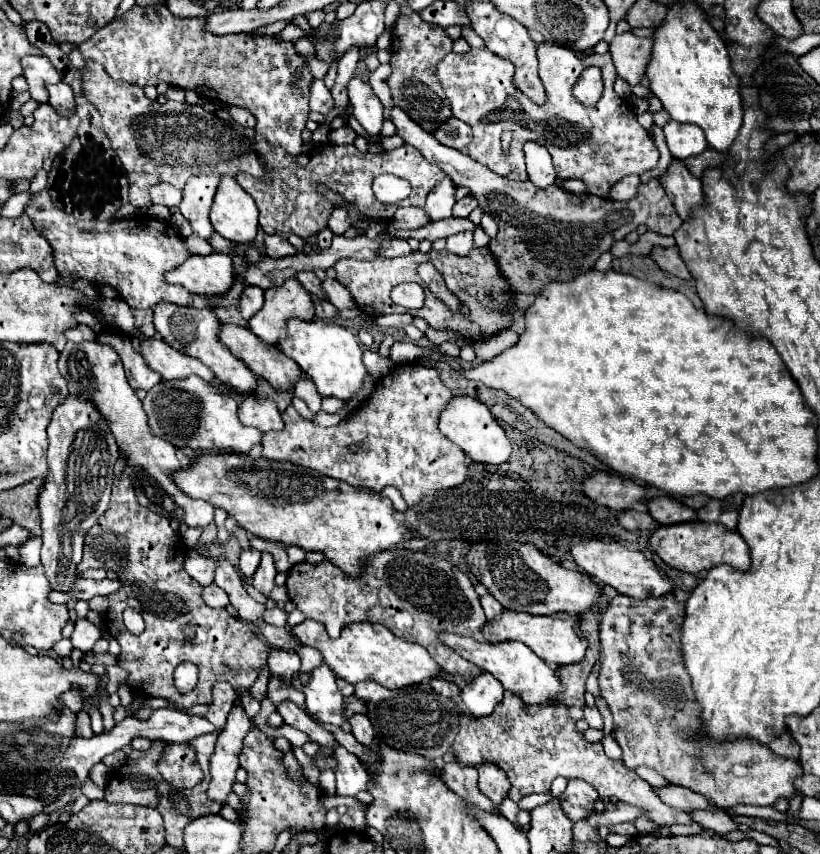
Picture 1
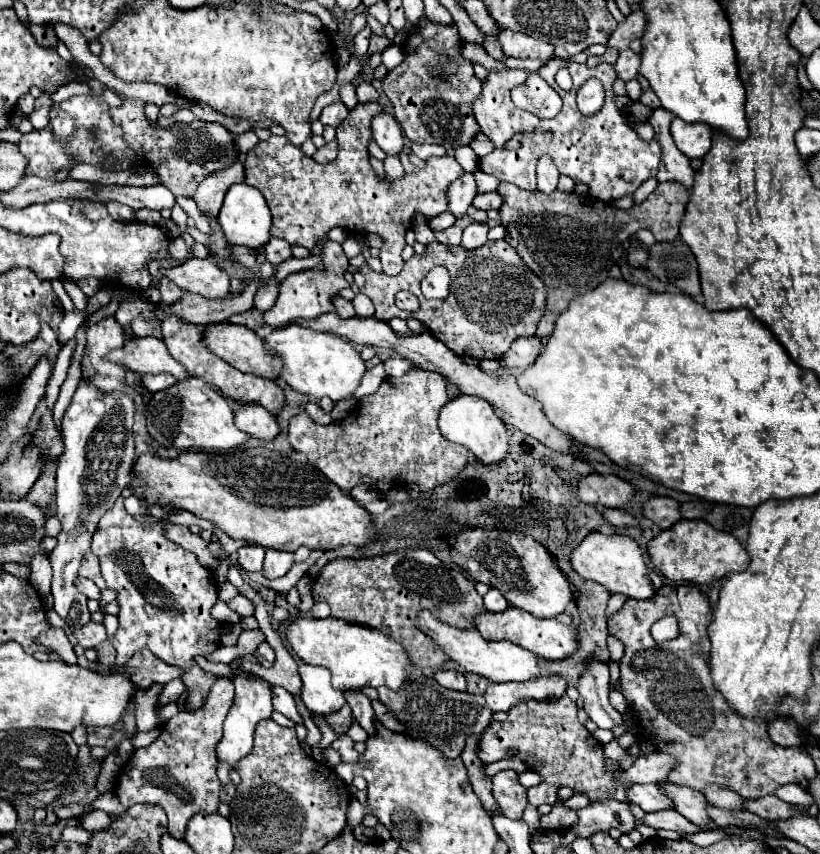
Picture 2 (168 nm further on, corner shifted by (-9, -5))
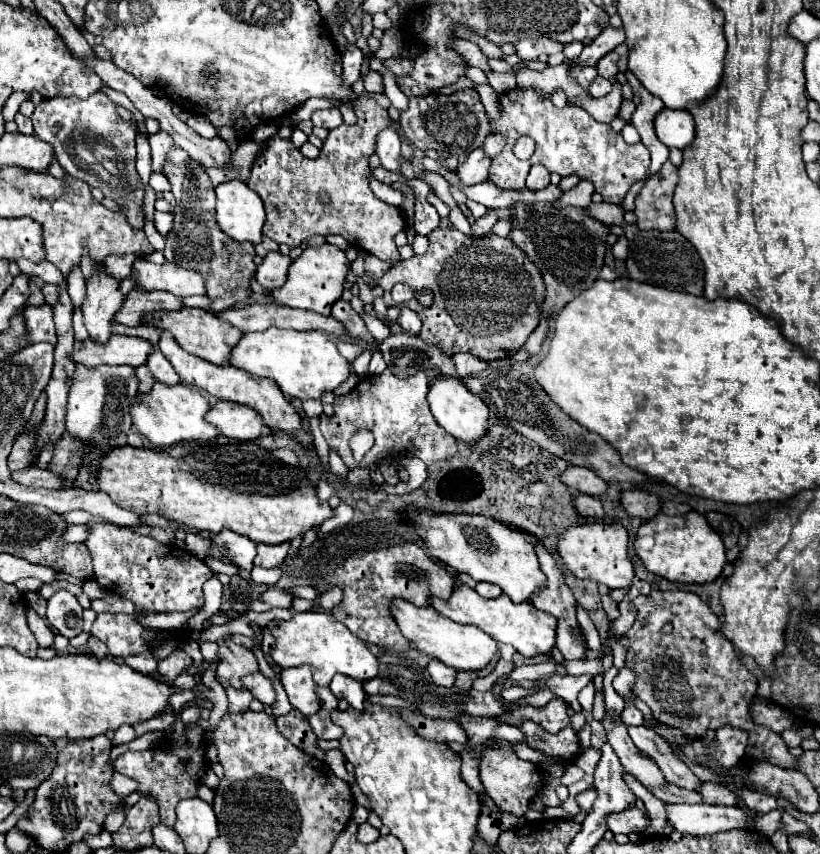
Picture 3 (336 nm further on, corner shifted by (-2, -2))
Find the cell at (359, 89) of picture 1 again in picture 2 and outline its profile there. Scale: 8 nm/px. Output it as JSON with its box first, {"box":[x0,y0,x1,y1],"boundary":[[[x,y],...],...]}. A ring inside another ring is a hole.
{"box":[372,113,404,155],"boundary":[[[382,113],[372,121],[374,141],[386,155],[400,155],[404,149],[404,135],[390,113]]]}

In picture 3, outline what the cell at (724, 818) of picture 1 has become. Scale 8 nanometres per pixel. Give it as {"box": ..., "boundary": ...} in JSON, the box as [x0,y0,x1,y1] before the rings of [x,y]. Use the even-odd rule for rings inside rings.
{"box":[601,718,667,790],"boundary":[[[603,718],[601,724],[605,726],[609,744],[617,752],[617,756],[619,756],[619,760],[621,760],[621,764],[623,764],[623,768],[625,768],[627,774],[631,774],[647,790],[665,788],[667,786],[667,780],[665,780],[661,768],[657,766],[657,762],[653,758],[641,754],[641,750],[629,738],[627,726],[621,720]]]}

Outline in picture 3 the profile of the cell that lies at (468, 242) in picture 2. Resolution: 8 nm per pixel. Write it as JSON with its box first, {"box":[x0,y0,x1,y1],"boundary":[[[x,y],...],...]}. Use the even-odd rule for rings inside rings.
{"box":[471,212,497,236],"boundary":[[[487,212],[487,216],[477,218],[477,220],[471,224],[473,236],[485,236],[485,234],[489,234],[489,230],[491,230],[491,226],[493,226],[495,222],[497,222],[495,212]]]}

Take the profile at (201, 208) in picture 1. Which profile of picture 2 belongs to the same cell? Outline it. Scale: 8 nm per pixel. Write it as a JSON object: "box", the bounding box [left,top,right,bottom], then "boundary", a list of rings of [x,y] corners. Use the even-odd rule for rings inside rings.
{"box":[196,161,244,217],"boundary":[[[236,161],[232,165],[228,165],[228,169],[220,169],[216,173],[212,173],[210,177],[206,177],[198,191],[196,191],[196,205],[200,211],[206,211],[210,217],[216,217],[220,207],[222,207],[222,199],[228,191],[230,185],[244,181],[244,165],[242,161]]]}

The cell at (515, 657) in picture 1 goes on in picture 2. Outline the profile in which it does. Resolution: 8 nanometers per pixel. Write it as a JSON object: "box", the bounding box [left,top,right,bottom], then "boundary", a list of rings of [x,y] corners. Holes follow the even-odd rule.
{"box":[416,609,540,683],"boundary":[[[422,609],[416,617],[416,627],[426,633],[446,655],[450,661],[458,663],[464,671],[476,673],[482,677],[488,677],[494,683],[508,683],[508,681],[528,681],[528,679],[538,679],[540,669],[538,669],[538,657],[512,641],[488,641],[484,639],[478,629],[456,629],[448,623],[438,621],[428,609]]]}

